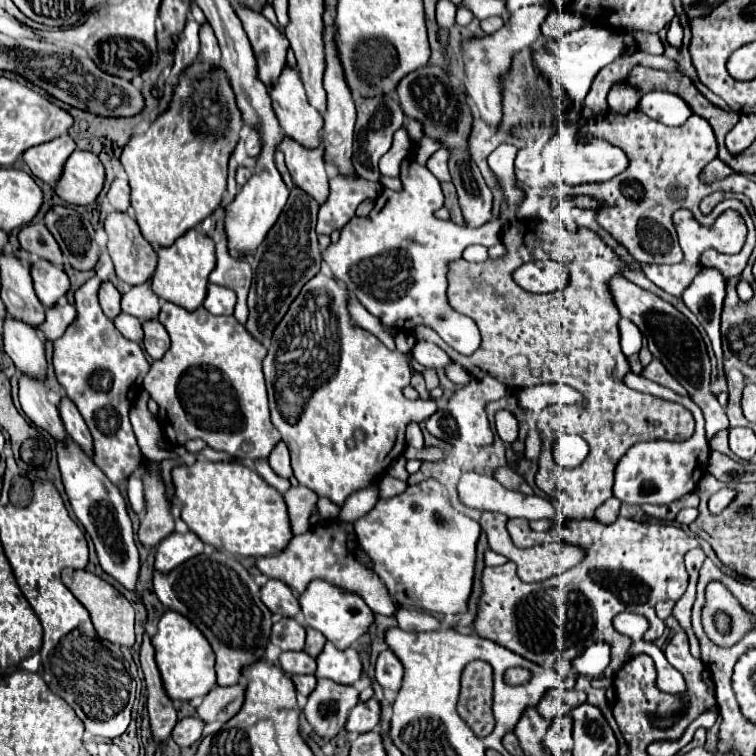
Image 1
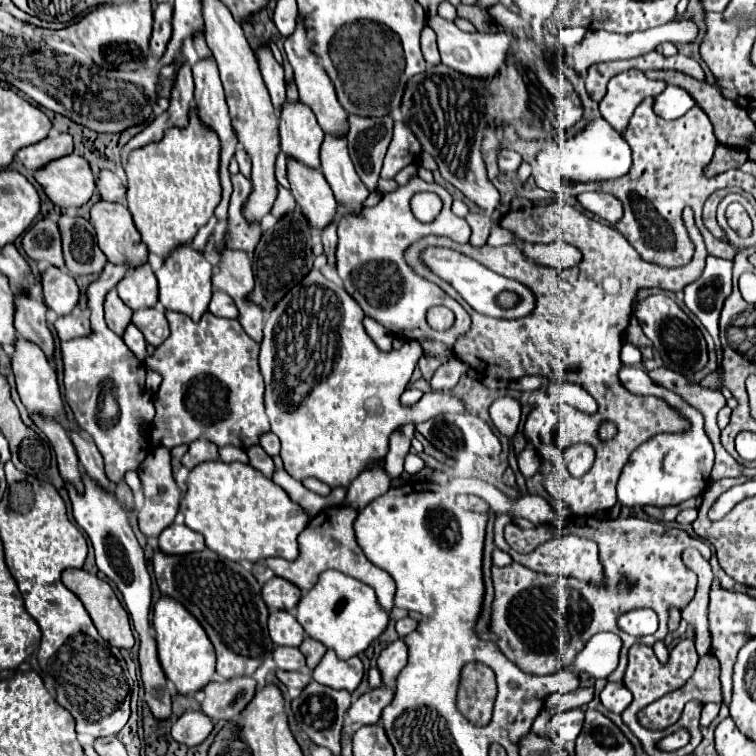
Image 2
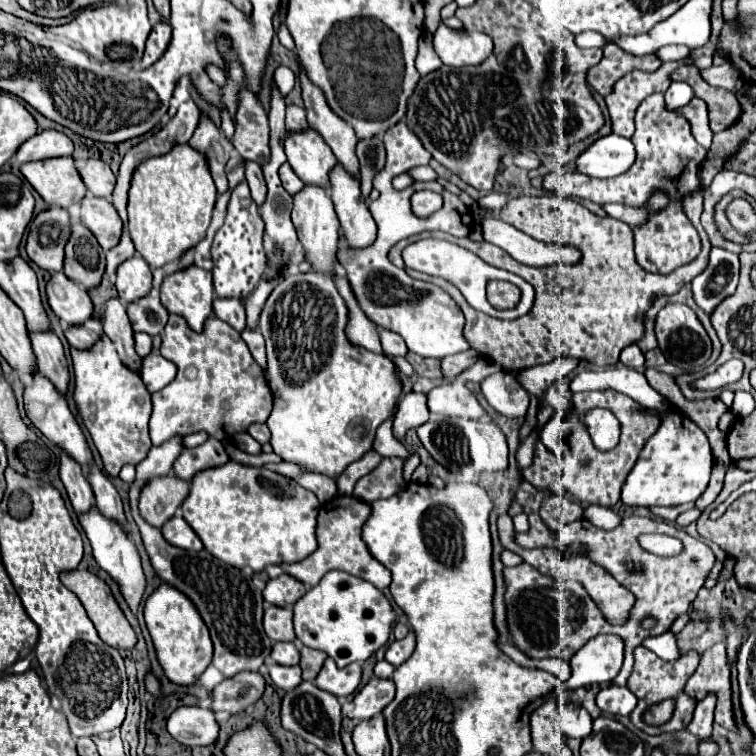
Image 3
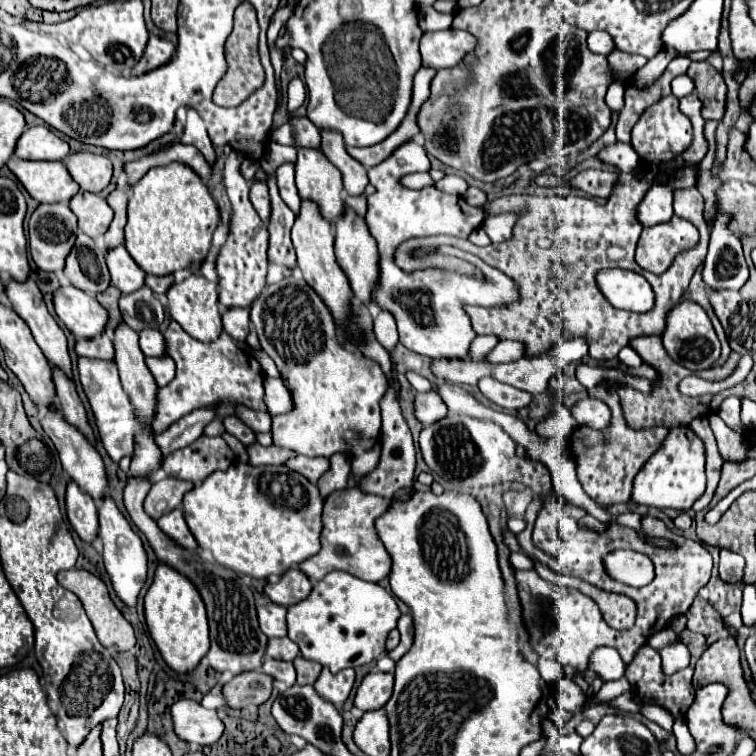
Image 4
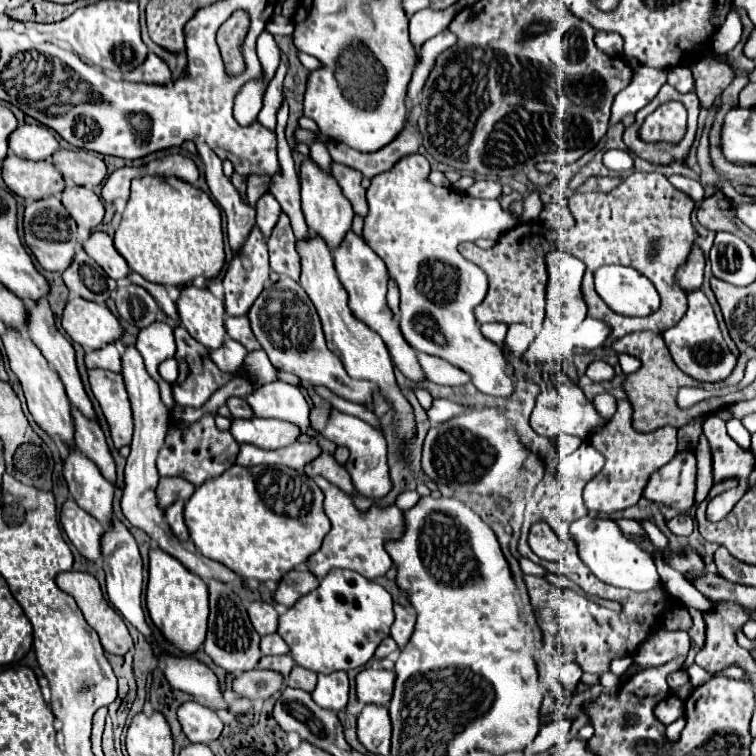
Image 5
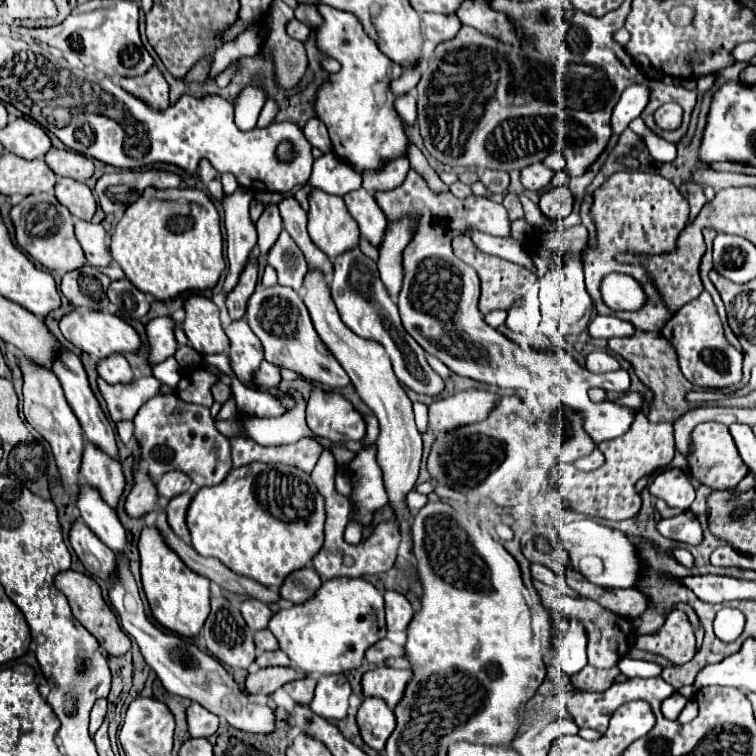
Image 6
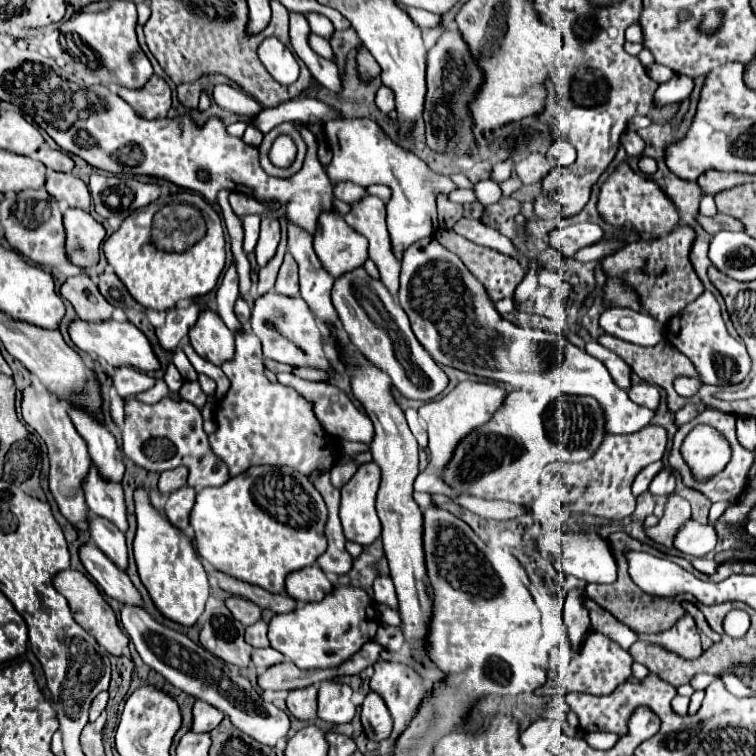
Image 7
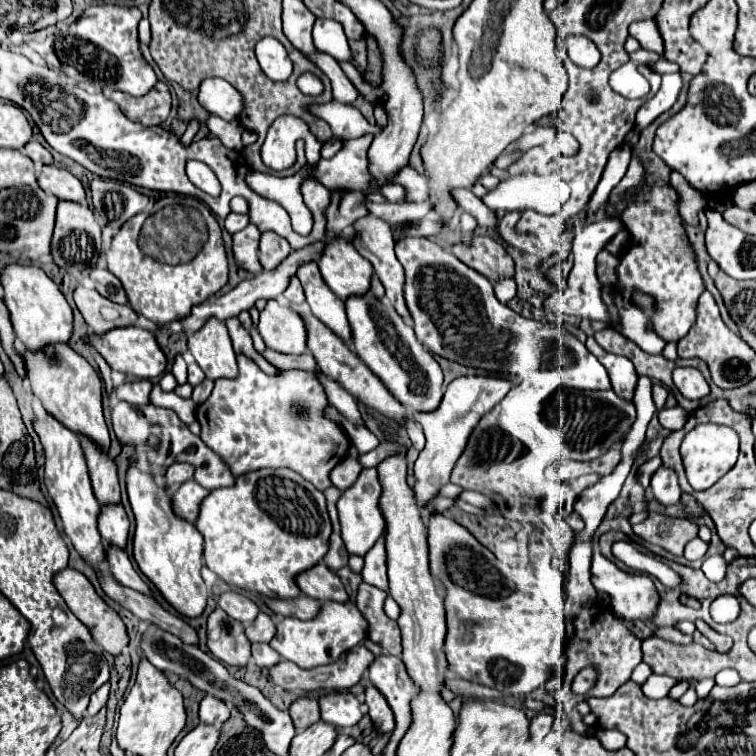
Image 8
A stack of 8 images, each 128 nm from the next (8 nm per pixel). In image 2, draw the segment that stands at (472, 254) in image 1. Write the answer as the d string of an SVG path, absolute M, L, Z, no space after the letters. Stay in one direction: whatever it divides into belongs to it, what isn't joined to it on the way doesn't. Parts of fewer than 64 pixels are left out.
M480 212L468 214L468 216L466 216L466 220L468 220L470 228L472 228L470 244L474 244L474 246L482 246L482 244L486 244L486 238L488 238L488 234L490 234L492 222L490 222L484 214L480 214Z

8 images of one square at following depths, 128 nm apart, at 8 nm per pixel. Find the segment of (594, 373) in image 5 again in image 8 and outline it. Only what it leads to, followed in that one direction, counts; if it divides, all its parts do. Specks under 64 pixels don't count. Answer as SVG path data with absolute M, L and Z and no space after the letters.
M594 338L586 340L586 348L592 354L596 354L598 360L604 364L604 368L608 370L610 382L612 382L612 390L620 398L632 400L634 388L636 388L636 370L634 370L634 364L628 362L628 358L624 358L624 356L616 356L616 354L604 352Z

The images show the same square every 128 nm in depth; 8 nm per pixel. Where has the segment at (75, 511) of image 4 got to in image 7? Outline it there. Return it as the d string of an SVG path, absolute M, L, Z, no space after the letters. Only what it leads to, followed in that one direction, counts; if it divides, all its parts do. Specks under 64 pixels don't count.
M84 544L80 548L80 560L88 570L88 574L94 578L94 582L104 590L106 596L118 600L124 606L142 606L142 596L130 582L128 574L116 568L104 556L104 552L100 552L90 544Z

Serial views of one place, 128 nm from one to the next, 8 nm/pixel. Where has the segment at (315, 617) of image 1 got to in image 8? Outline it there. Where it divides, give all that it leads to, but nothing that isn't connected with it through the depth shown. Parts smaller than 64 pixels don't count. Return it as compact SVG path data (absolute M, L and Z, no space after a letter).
M324 602L320 614L314 620L298 618L280 618L276 624L278 632L272 638L270 646L284 658L294 662L300 668L316 668L322 664L336 662L342 652L354 648L368 636L368 622L360 614L354 602Z

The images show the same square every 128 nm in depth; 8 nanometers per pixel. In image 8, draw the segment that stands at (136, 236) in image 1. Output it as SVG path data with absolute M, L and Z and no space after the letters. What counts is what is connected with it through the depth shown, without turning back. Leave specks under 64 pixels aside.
M52 164L40 166L36 172L38 186L44 192L54 194L60 200L72 200L72 202L82 202L86 198L84 188L76 176L72 176L64 168L56 168Z

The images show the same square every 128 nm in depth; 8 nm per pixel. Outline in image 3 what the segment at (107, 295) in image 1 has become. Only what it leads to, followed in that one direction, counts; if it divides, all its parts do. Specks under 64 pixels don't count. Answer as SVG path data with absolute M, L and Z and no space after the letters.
M112 298L106 302L104 334L116 346L116 352L118 352L120 360L124 362L124 366L132 368L132 372L140 372L142 358L134 350L134 330L126 316L126 308L120 304L118 298Z

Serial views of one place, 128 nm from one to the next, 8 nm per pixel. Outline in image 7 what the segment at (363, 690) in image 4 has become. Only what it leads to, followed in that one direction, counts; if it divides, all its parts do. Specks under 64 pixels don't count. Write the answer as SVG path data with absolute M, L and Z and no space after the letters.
M378 660L374 664L374 674L370 678L370 690L380 694L394 718L394 730L388 738L390 748L396 744L396 738L408 726L408 720L418 712L426 688L422 678L414 668L400 664L400 662L386 662Z

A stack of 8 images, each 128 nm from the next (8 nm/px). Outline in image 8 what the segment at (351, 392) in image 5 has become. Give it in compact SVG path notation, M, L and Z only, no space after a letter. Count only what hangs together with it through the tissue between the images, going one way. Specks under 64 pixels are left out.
M268 300L260 312L258 330L268 348L284 354L302 354L306 350L306 328L296 310Z

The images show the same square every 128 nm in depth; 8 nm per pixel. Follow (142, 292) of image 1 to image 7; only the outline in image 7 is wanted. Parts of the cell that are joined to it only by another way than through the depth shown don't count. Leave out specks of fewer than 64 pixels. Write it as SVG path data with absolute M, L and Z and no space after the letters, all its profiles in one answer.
M68 208L64 210L64 232L64 250L68 252L68 260L80 268L96 266L100 258L100 244L106 236L102 224L84 210Z

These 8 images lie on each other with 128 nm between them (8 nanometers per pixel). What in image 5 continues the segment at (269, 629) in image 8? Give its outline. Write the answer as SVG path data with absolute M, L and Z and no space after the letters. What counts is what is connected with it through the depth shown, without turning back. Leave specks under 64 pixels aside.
M268 634L260 640L260 650L262 654L290 654L288 644L278 634Z

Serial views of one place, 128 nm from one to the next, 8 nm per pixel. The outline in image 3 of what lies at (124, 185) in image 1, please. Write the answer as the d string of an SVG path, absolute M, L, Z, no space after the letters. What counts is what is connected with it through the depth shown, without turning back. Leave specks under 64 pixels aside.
M88 158L84 162L78 162L78 172L90 194L100 198L110 198L116 186L116 176L112 174L110 166L104 160Z

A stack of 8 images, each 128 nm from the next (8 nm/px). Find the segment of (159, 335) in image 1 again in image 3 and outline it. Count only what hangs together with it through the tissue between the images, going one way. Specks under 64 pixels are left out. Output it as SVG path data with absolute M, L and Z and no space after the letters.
M150 294L128 304L126 314L132 322L134 332L146 332L150 336L160 334L168 322L168 316L170 316L168 310L162 306L162 302Z

